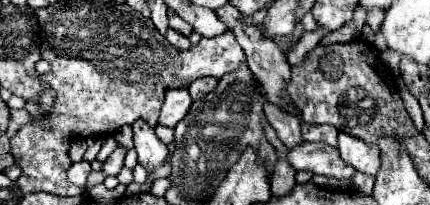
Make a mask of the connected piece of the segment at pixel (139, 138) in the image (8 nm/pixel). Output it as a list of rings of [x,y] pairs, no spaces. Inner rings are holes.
[[[136,120],[132,124],[134,130],[134,150],[138,152],[138,164],[142,164],[148,172],[154,172],[158,166],[162,166],[170,154],[168,146],[158,140],[154,130],[144,122]]]

